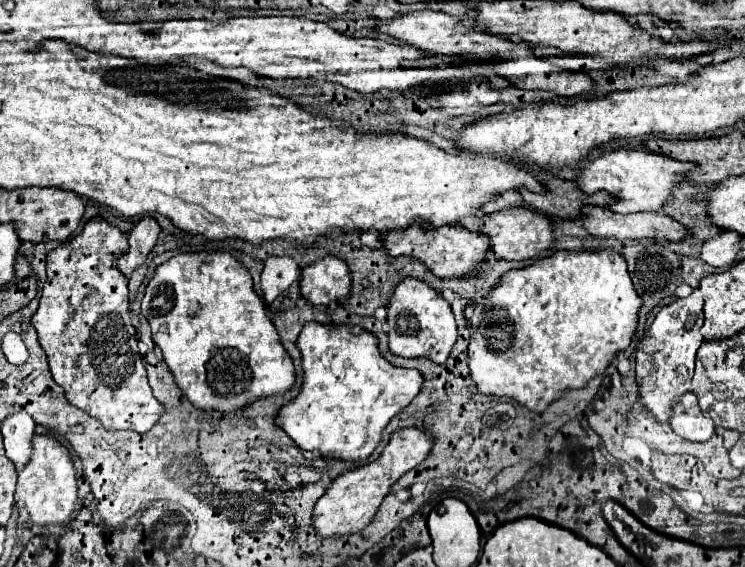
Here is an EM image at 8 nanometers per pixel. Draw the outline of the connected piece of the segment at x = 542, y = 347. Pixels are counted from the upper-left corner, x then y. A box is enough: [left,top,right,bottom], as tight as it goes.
[470,250,642,412]

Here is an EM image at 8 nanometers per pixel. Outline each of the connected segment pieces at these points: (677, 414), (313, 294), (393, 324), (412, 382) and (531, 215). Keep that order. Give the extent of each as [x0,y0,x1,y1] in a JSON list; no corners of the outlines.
[[670,392,716,442],[300,256,351,306],[388,278,456,364],[278,322,424,460],[482,208,556,260]]

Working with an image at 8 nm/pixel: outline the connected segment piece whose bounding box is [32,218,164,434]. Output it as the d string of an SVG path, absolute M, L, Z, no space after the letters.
M102 218L86 222L80 234L68 238L66 244L48 254L48 280L42 288L40 306L32 316L32 326L36 328L38 342L48 356L52 378L64 388L70 404L100 420L106 430L134 430L144 434L162 418L164 406L156 400L148 384L146 368L138 352L136 330L130 324L128 280L116 268L118 256L126 250L128 238L116 226Z

